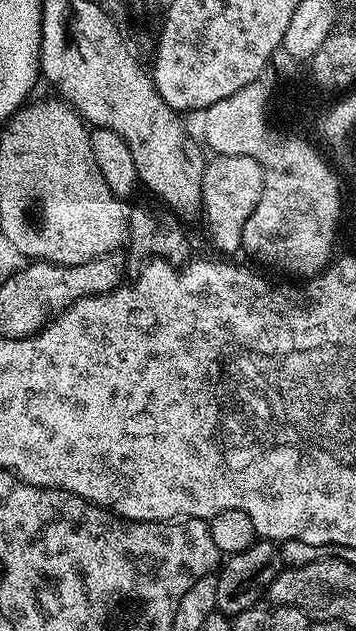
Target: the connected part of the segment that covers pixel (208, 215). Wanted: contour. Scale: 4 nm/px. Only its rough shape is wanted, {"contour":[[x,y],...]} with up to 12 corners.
{"contour":[[220,153],[204,168],[202,219],[220,251],[241,250],[264,171]]}

